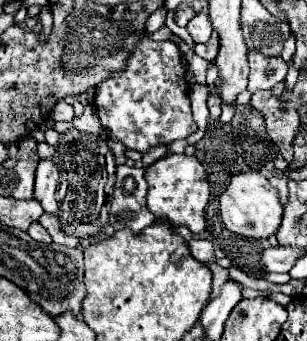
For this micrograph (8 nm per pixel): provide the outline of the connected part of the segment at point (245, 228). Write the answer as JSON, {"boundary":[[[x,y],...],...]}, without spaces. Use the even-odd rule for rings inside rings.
{"boundary":[[[247,172],[235,176],[229,188],[221,194],[221,220],[225,228],[235,234],[247,238],[269,238],[279,230],[281,214],[283,214],[283,206],[279,202],[279,192],[259,172]]]}

